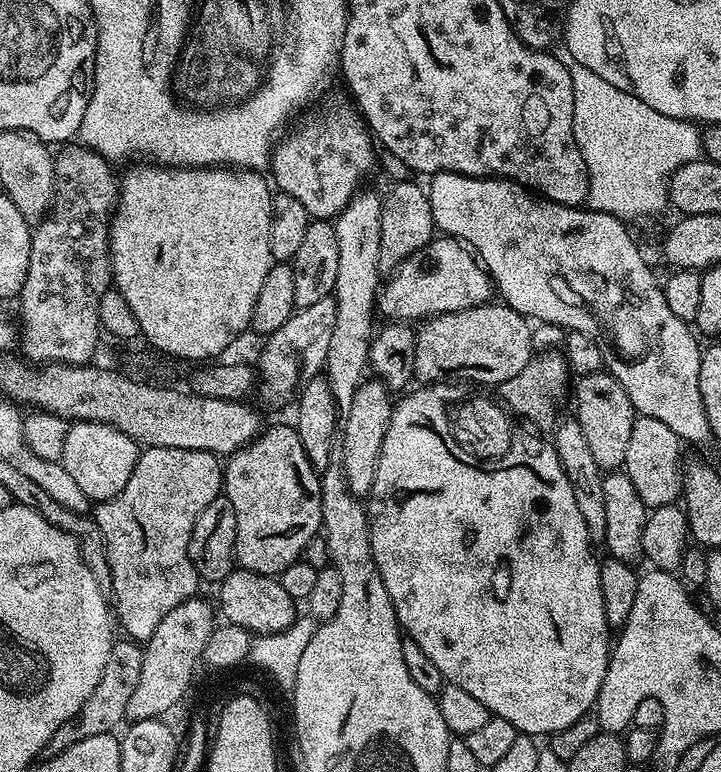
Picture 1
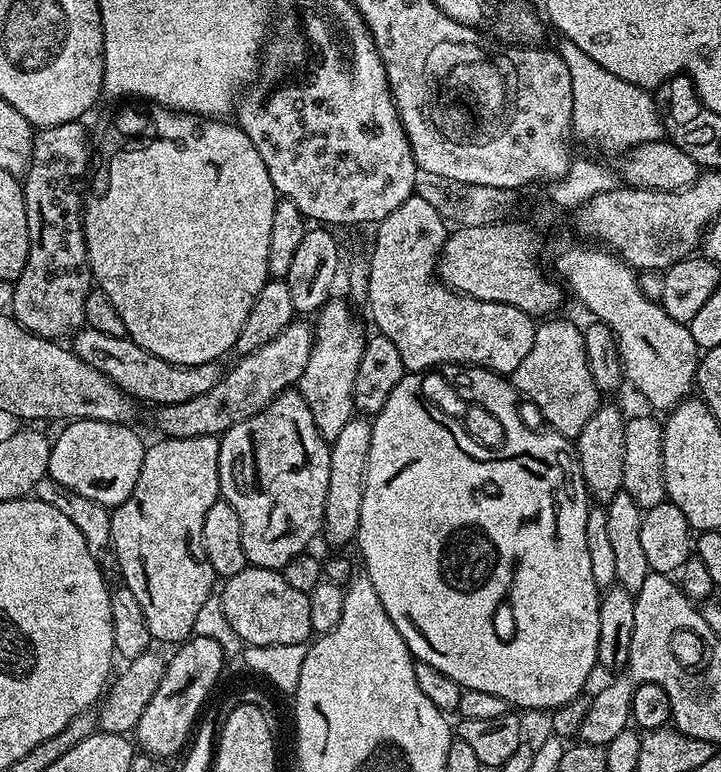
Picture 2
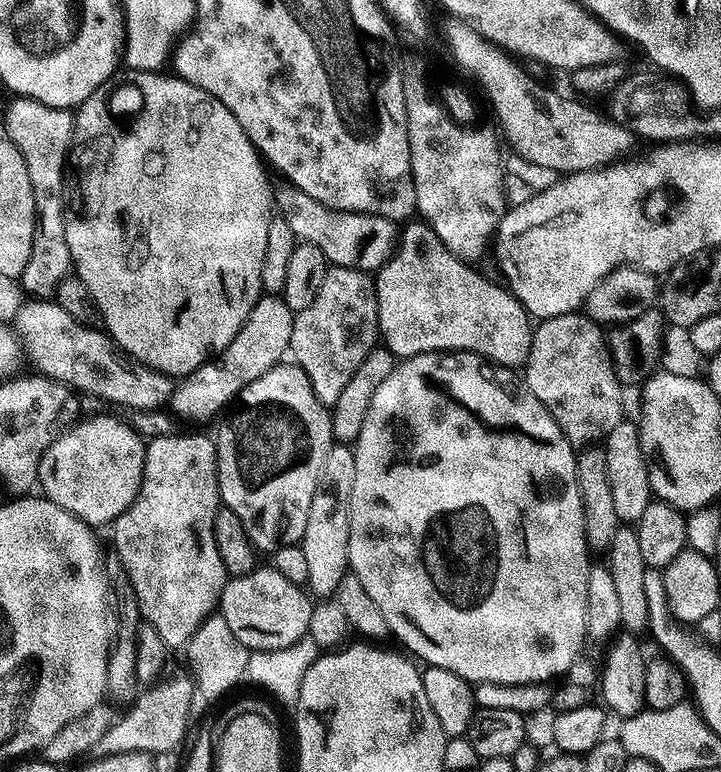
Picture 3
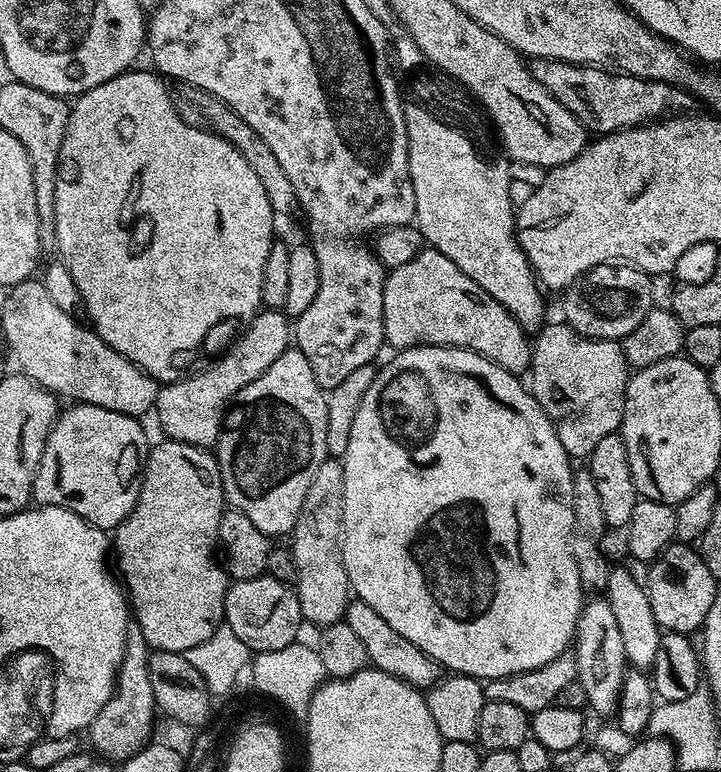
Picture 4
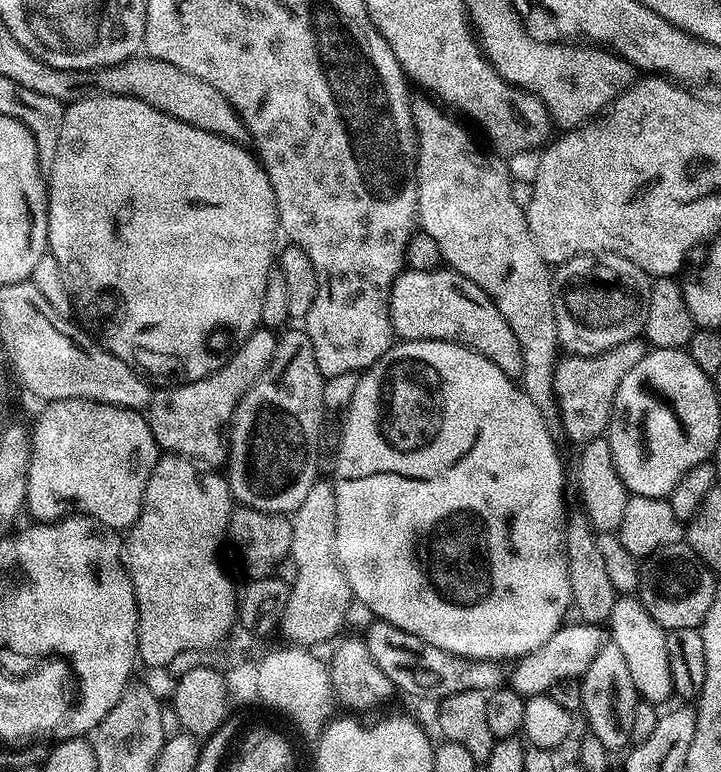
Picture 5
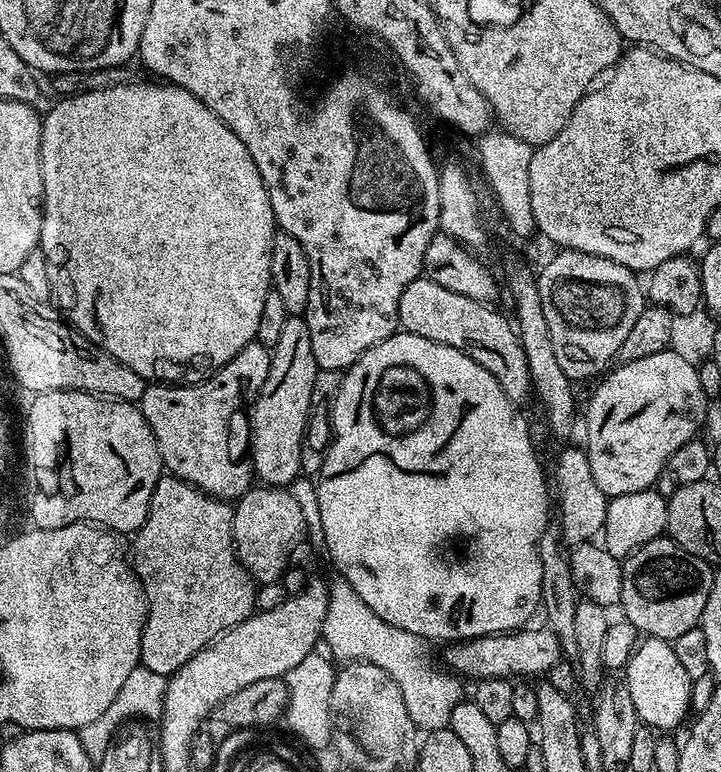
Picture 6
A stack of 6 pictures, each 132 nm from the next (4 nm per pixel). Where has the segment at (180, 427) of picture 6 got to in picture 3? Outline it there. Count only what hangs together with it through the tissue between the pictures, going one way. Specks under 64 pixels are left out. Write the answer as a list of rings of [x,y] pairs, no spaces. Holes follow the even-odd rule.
[[[261,295],[254,310],[250,310],[247,322],[238,330],[234,342],[230,342],[226,351],[213,356],[198,370],[179,381],[172,392],[171,411],[198,420],[216,415],[231,400],[235,401],[241,390],[254,382],[254,378],[262,378],[266,370],[281,363],[289,355],[293,334],[294,314],[290,306],[286,306],[286,302],[279,295]]]

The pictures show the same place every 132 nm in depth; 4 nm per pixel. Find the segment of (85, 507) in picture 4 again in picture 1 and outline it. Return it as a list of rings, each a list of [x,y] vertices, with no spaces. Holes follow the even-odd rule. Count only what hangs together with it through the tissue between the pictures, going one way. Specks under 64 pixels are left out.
[[[81,420],[69,427],[59,461],[70,473],[70,478],[78,482],[82,494],[86,494],[89,501],[99,502],[114,499],[124,489],[126,482],[130,482],[130,474],[134,474],[141,451],[141,445],[135,444],[113,424]]]

